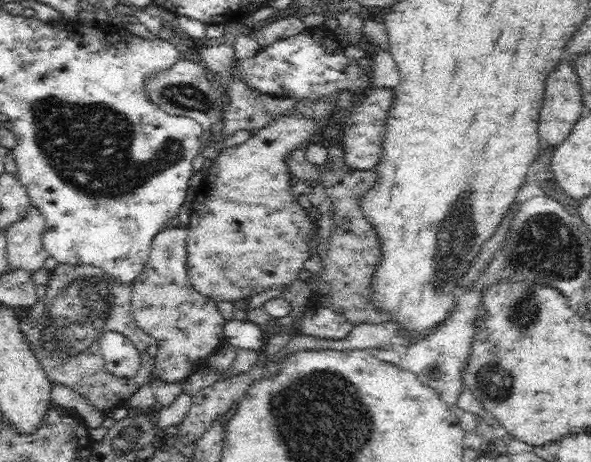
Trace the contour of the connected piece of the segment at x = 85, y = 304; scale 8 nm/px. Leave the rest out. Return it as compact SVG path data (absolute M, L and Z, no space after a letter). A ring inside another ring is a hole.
M58 264L50 276L49 282L41 289L42 298L21 322L22 333L30 349L36 354L52 384L73 389L105 414L125 405L133 392L157 377L154 358L147 352L147 347L155 345L156 340L135 322L133 283L121 284L105 271L88 265ZM107 331L120 332L135 343L142 358L138 375L122 378L108 372L98 339Z

